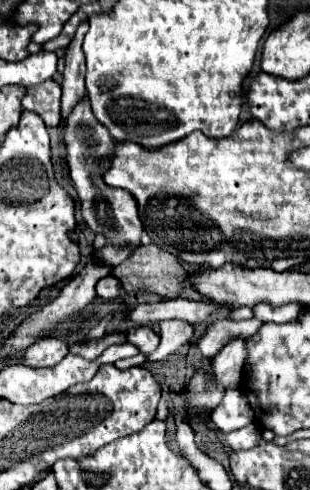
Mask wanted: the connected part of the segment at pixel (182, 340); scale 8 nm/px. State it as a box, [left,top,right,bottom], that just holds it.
[146,320,194,362]

